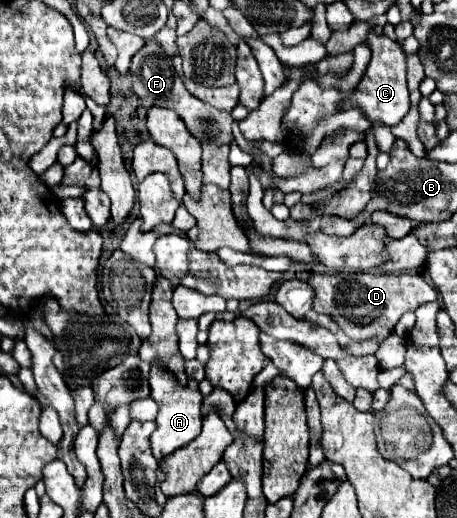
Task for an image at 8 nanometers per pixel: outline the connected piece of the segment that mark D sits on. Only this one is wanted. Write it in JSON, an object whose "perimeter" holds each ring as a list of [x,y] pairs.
{"perimeter":[[[314,274],[308,284],[314,290],[314,310],[330,316],[354,342],[376,338],[384,340],[398,318],[426,302],[436,302],[438,292],[420,275],[410,274]]]}

